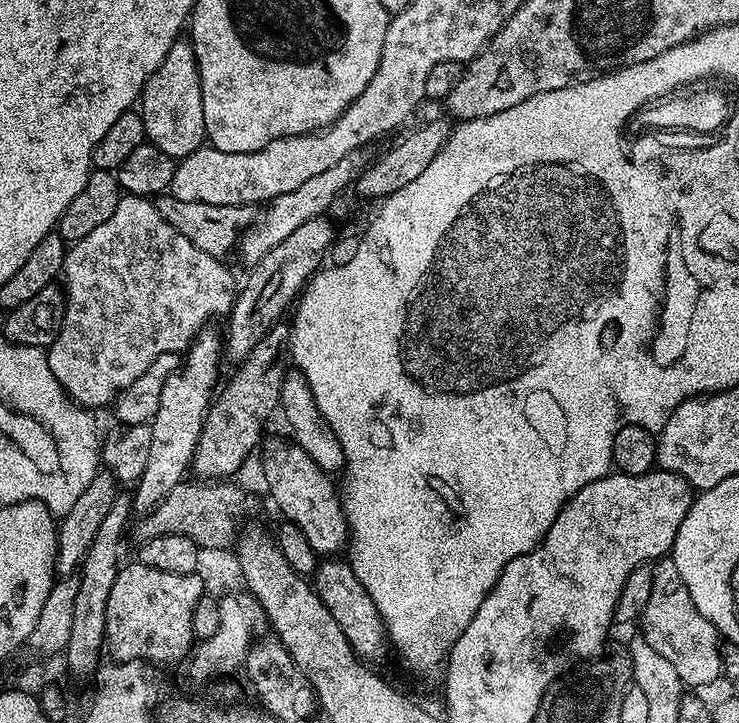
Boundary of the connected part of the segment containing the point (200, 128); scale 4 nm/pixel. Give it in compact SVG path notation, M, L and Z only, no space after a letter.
M177 39L160 69L145 84L138 101L138 111L144 120L147 139L154 146L158 146L158 150L173 158L183 158L205 147L200 61L196 59L187 39Z

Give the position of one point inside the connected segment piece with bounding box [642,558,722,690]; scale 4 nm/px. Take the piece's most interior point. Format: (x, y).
(672, 624)

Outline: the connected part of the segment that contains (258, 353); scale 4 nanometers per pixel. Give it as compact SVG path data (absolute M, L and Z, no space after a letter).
M265 338L254 346L254 350L249 354L247 360L235 369L232 381L224 388L224 393L217 395L213 399L207 416L204 417L202 434L198 438L196 452L192 455L191 471L197 472L197 477L205 481L212 482L217 478L230 478L234 472L238 471L244 464L244 459L252 452L252 447L260 440L260 431L264 428L264 423L268 420L268 415L272 411L277 411L280 402L280 381L286 375L286 367L280 361L280 344L273 338Z

